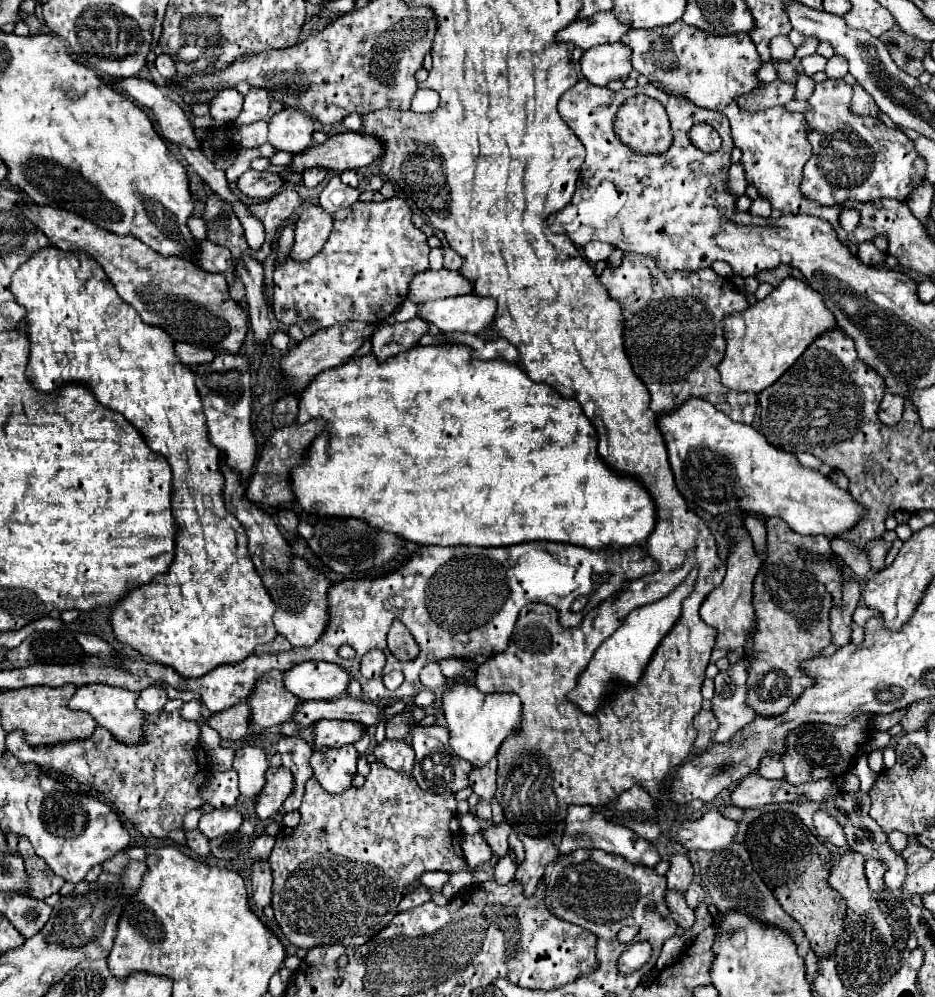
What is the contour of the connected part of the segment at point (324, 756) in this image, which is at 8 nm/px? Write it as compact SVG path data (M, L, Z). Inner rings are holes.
M354 746L342 748L314 748L310 766L314 770L314 778L318 784L330 794L342 794L352 786L356 776L358 752Z

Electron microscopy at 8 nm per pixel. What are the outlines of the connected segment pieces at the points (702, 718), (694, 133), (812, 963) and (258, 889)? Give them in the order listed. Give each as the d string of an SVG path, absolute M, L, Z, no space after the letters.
M700 710L696 714L696 720L694 720L694 726L698 730L698 738L694 742L696 748L704 748L704 734L714 734L714 730L718 728L718 720L714 716L714 712L706 712L706 710Z
M707 123L694 125L694 128L690 130L690 140L694 146L698 146L704 152L715 152L721 146L718 132Z
M810 950L804 960L806 960L806 976L808 976L808 980L814 980L814 978L818 976L818 958L816 958L816 954Z
M262 862L260 866L252 866L252 900L258 908L270 906L272 898L272 870L268 862Z

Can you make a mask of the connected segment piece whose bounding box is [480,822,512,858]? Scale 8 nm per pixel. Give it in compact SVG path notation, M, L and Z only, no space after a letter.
M504 822L502 826L488 826L480 832L484 836L484 840L488 842L488 846L492 848L492 854L496 858L504 858L508 854L508 834L510 834L510 830L512 830L512 826Z

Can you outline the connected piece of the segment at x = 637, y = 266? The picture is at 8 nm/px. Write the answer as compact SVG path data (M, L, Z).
M624 254L620 266L606 266L606 270L598 278L602 286L608 290L610 298L616 300L622 308L624 316L624 348L628 360L632 364L634 374L644 382L652 400L650 408L654 412L670 412L684 400L696 396L714 404L716 410L730 416L734 422L752 424L756 414L756 394L752 392L734 392L722 386L718 376L718 364L724 356L724 334L722 334L722 318L734 312L742 312L748 306L746 296L736 290L730 278L716 274L712 268L704 268L698 272L690 270L672 270L664 272L656 266L654 258L642 254Z

